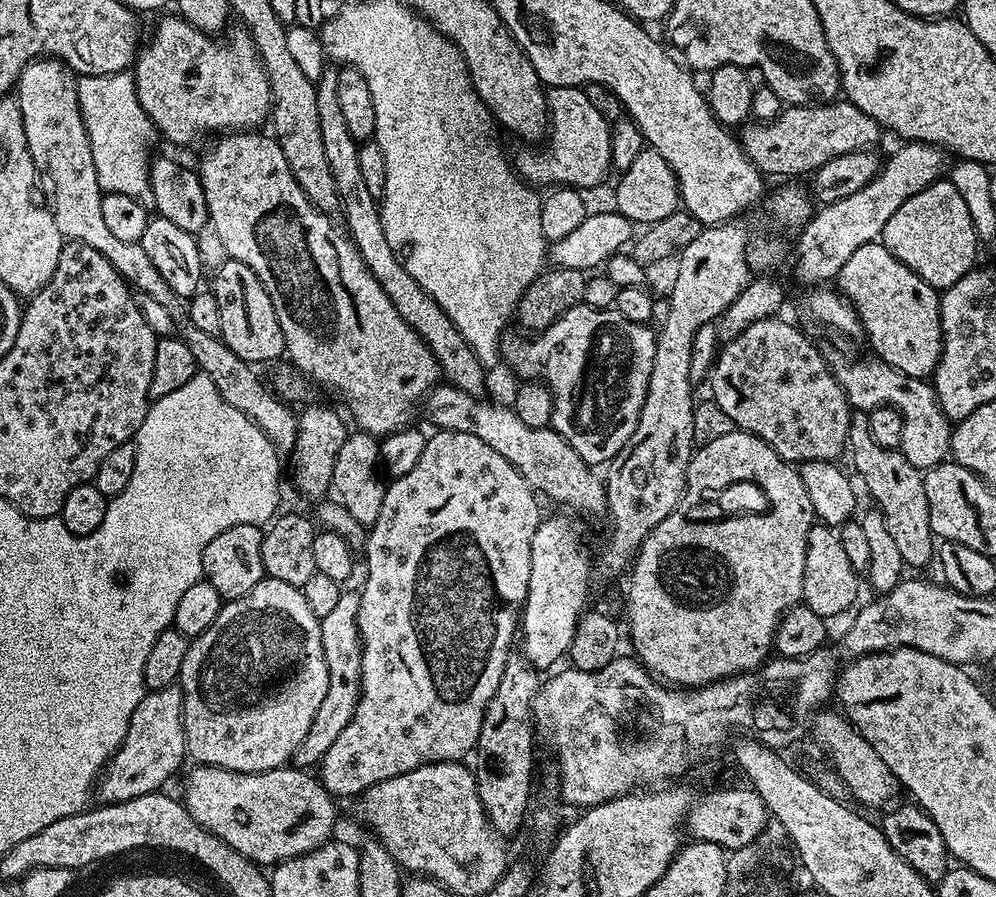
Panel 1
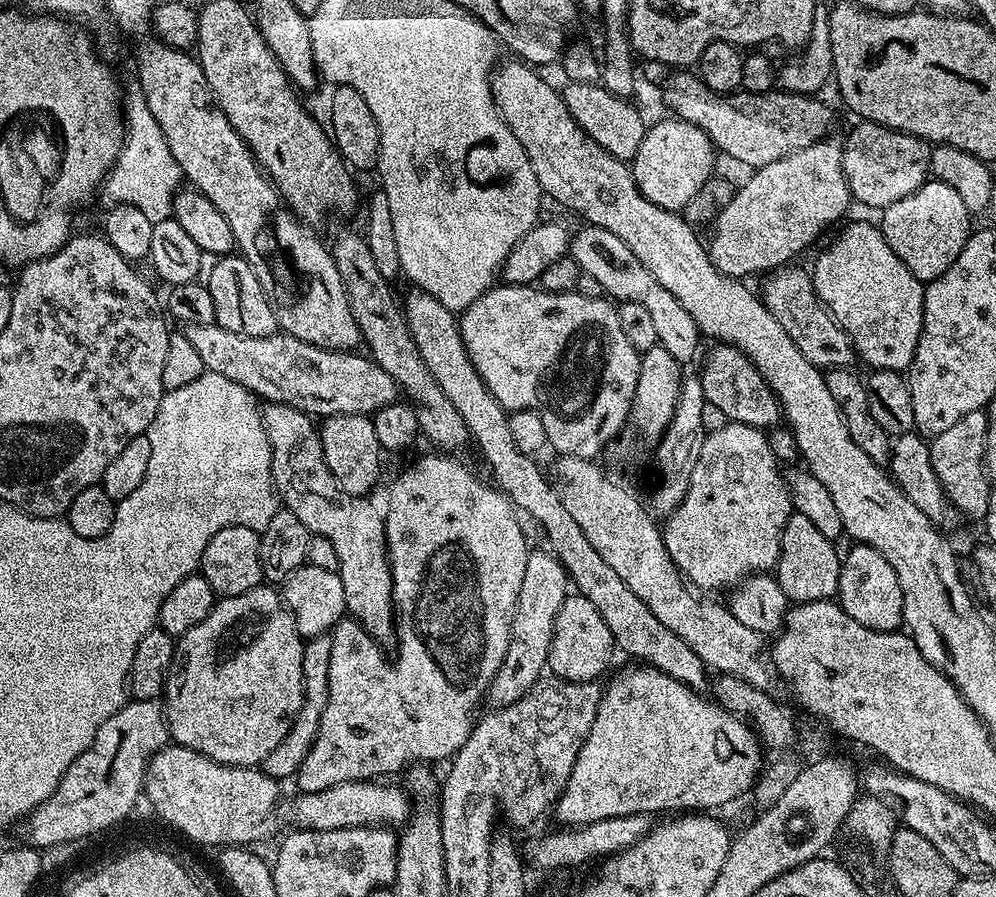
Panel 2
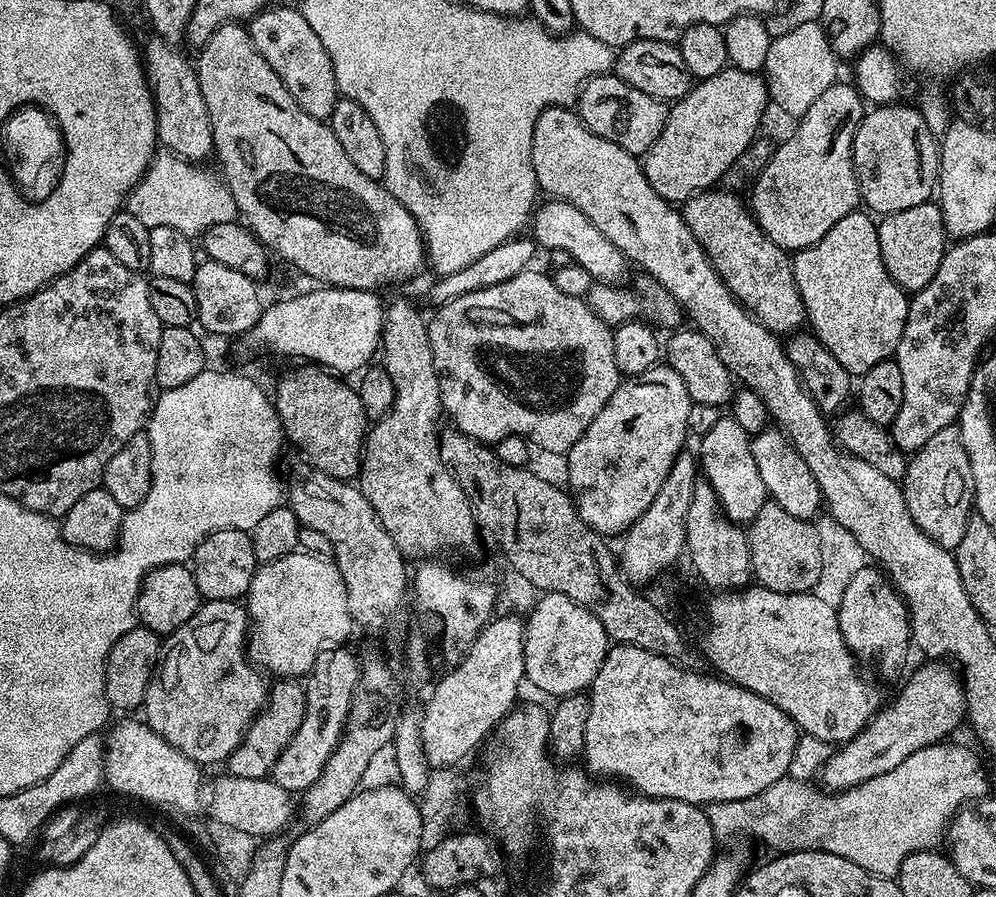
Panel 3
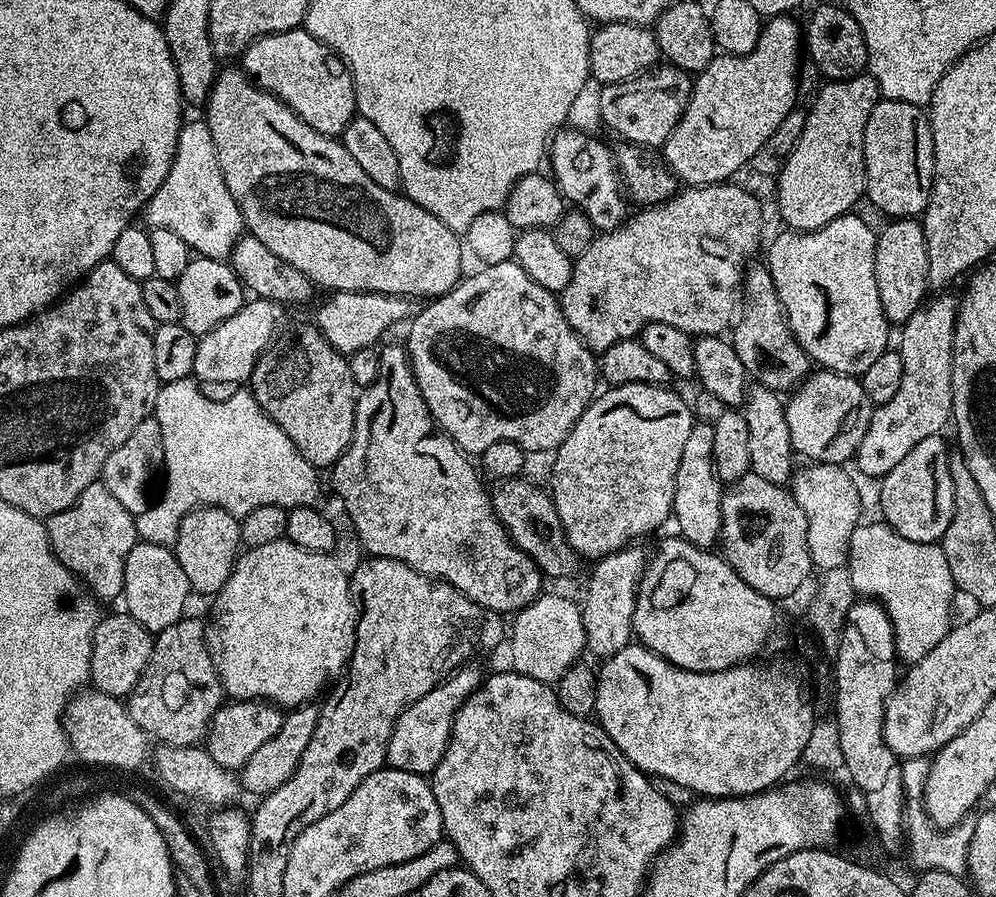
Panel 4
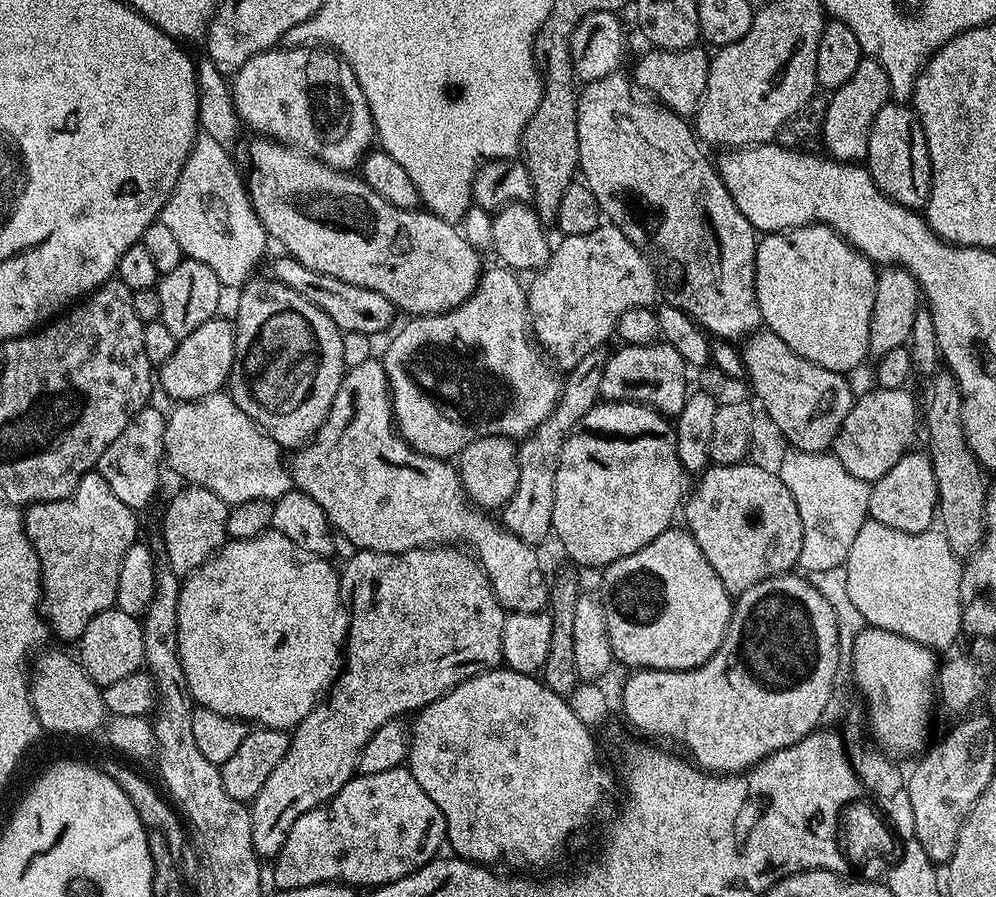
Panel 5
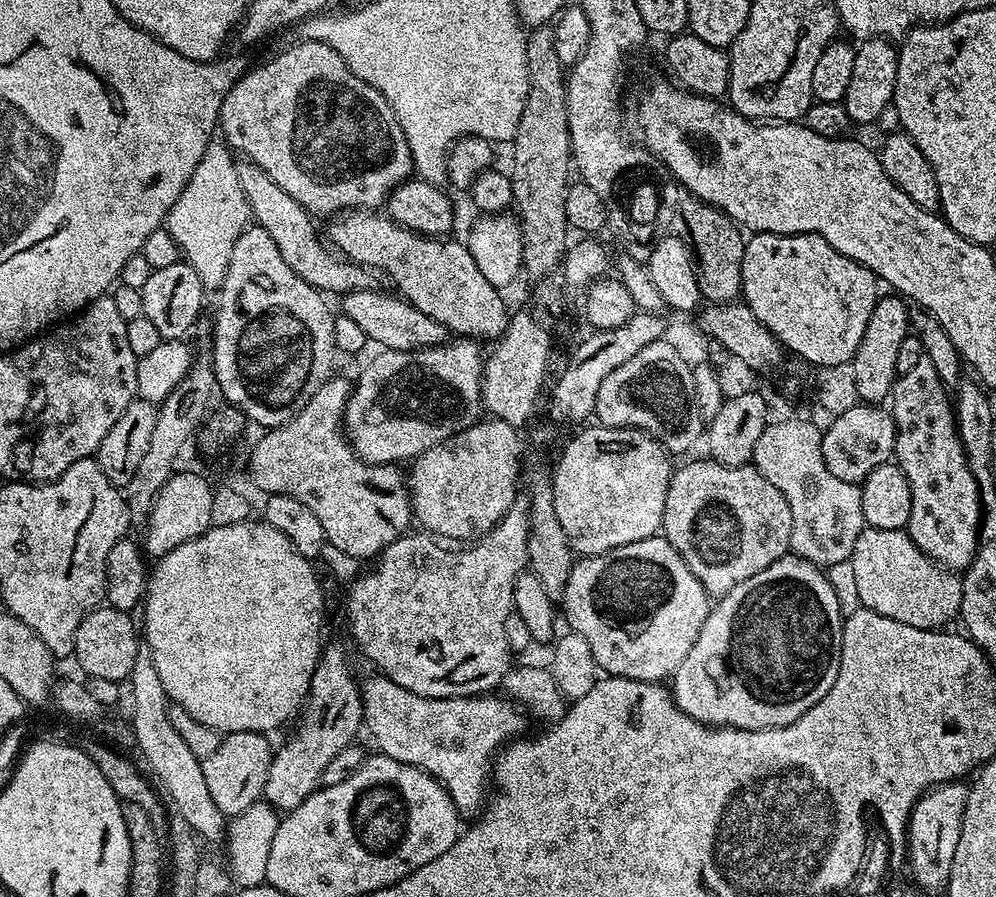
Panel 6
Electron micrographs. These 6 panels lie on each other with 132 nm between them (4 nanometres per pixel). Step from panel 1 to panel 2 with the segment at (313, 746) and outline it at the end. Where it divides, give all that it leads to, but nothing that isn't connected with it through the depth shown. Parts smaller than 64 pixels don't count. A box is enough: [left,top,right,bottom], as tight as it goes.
[262,635,332,782]

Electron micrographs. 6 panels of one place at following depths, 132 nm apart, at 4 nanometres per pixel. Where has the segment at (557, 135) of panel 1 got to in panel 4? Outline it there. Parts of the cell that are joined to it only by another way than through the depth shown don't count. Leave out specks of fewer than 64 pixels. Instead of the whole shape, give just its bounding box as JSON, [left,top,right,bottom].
[600,66,693,149]

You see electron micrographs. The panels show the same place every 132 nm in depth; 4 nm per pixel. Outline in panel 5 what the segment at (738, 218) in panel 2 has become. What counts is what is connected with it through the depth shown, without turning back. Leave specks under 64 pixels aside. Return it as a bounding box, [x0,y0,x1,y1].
[823,58,892,162]

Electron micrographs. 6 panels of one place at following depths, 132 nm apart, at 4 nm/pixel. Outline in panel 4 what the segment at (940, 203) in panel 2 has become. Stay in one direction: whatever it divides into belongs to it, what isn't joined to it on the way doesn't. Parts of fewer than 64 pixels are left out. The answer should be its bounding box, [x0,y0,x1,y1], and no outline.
[874,218,930,326]

